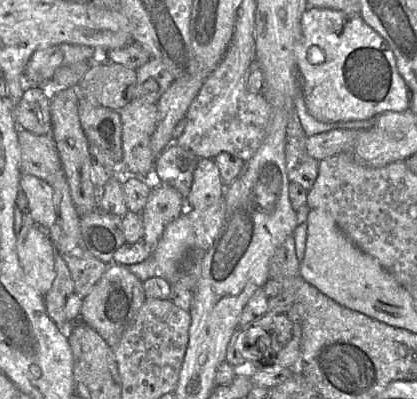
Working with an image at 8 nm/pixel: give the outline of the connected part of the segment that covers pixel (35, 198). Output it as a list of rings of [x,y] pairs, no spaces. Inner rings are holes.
[[[24,173],[20,177],[20,187],[28,198],[31,218],[48,230],[56,221],[52,187],[45,180]]]

